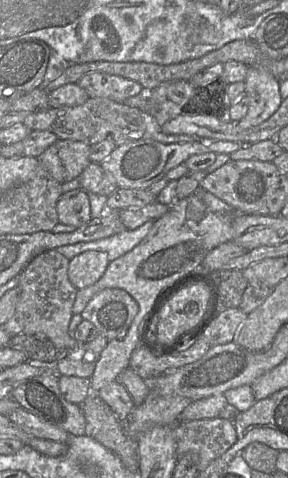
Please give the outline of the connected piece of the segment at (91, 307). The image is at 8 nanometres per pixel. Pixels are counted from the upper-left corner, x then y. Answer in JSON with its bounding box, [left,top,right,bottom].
[81,288,138,340]

